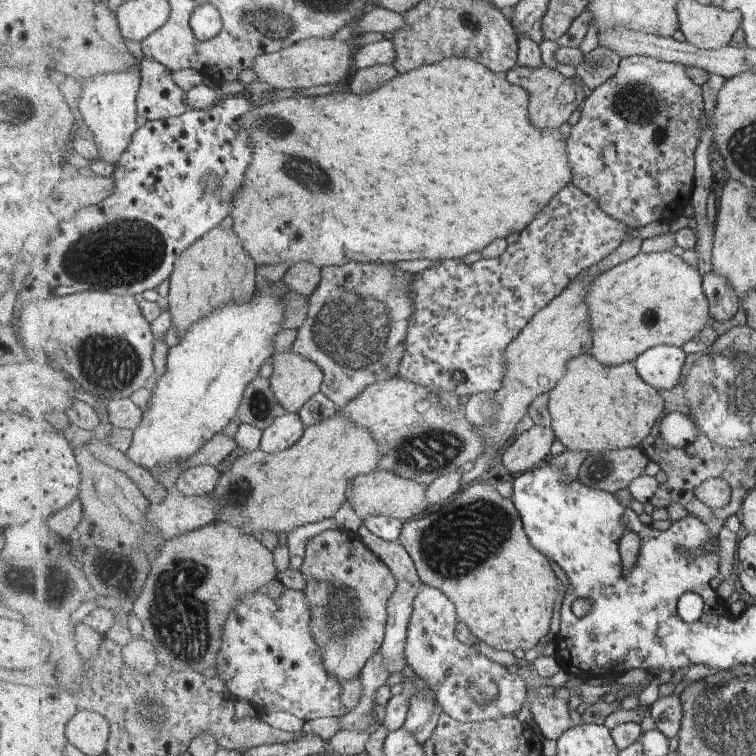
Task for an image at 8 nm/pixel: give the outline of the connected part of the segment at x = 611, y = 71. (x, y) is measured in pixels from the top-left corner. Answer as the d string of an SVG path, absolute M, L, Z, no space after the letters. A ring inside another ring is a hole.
M597 47L584 56L584 62L577 69L577 76L591 92L615 77L622 59L610 49Z

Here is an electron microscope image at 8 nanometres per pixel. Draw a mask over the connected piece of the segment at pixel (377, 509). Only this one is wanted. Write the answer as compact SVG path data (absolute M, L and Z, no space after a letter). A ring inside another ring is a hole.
M376 470L366 475L359 475L354 480L349 497L362 520L380 514L395 517L397 520L405 522L421 516L419 513L429 508L431 502L428 499L428 488L416 480L399 476L390 470Z

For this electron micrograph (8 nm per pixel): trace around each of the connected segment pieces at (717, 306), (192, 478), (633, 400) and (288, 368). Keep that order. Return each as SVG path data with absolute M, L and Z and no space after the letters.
M715 270L704 276L704 292L710 303L712 320L727 322L739 312L739 297L731 282Z
M207 463L187 467L178 478L176 490L189 496L211 495L216 490L222 474L215 465Z
M590 352L571 358L567 369L562 381L549 394L552 429L556 438L569 450L599 455L627 447L639 447L663 420L665 400L657 389L639 375L635 361L609 366L599 362Z
M293 349L275 355L274 371L270 377L271 390L286 413L299 413L321 391L323 382L323 370L313 360L295 354Z

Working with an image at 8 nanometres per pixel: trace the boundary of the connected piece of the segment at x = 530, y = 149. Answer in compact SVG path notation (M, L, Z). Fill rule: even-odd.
M447 58L442 59L440 62L423 66L422 68L407 72L405 74L398 74L398 76L387 82L384 86L381 86L378 90L373 90L364 94L354 94L352 92L342 92L341 89L337 90L336 93L331 95L319 95L317 97L296 97L296 98L287 98L284 100L275 99L275 101L270 101L268 104L263 106L254 107L248 114L243 116L241 126L249 132L253 137L253 148L254 148L254 161L251 162L250 169L246 173L246 182L243 182L243 188L241 192L235 196L234 206L231 208L231 213L229 216L233 219L233 234L237 234L241 238L243 248L247 250L247 254L255 260L257 266L265 264L276 265L279 263L279 258L283 256L283 252L289 250L289 246L295 244L295 234L299 232L307 232L309 230L309 244L311 244L311 238L315 240L315 248L311 248L311 264L317 266L317 268L322 269L325 266L343 266L351 262L361 262L361 263L396 263L396 262L405 262L409 260L437 260L437 261L446 261L447 259L462 259L467 254L471 252L482 252L486 249L487 246L491 245L491 242L497 240L497 238L507 238L511 234L518 232L519 234L523 230L527 229L527 226L531 225L531 222L535 221L535 218L538 218L539 212L542 212L551 200L562 192L568 185L572 183L572 170L570 165L570 160L567 156L567 142L568 140L563 138L561 130L537 130L533 124L530 122L530 95L528 94L525 88L521 86L514 85L509 82L506 75L497 75L494 71L491 71L487 66L484 66L482 63L475 62L474 59L467 58Z

